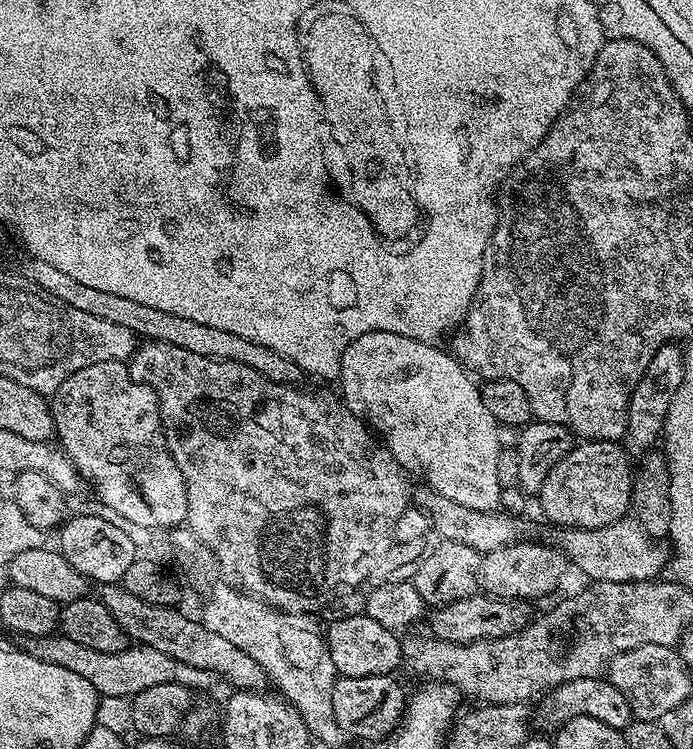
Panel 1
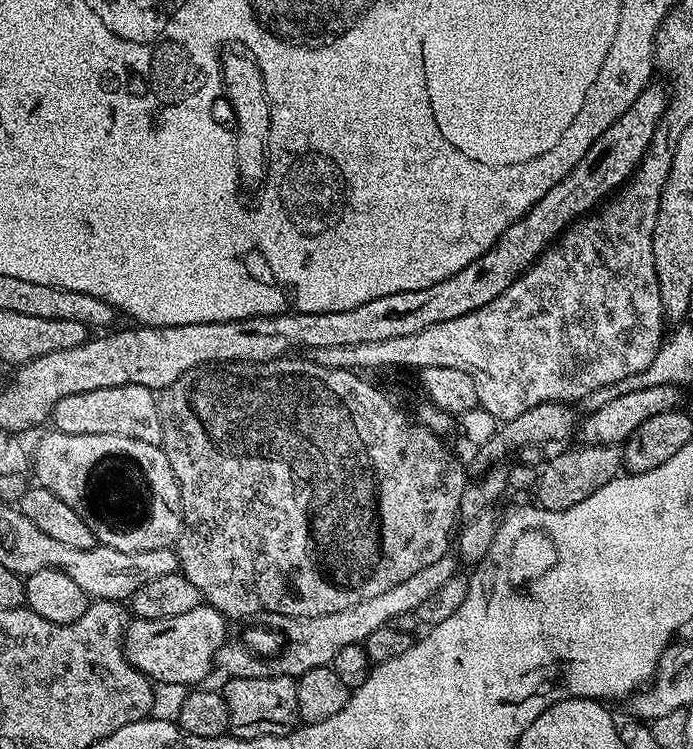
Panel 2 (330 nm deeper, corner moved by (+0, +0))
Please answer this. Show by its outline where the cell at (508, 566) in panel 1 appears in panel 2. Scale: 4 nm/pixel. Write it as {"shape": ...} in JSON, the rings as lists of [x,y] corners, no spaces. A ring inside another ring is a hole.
{"shape":[[[577,443],[577,448],[568,448],[549,459],[539,469],[534,496],[535,503],[546,510],[561,512],[570,506],[578,506],[582,498],[590,498],[594,490],[606,486],[622,472],[622,452],[615,444]]]}

